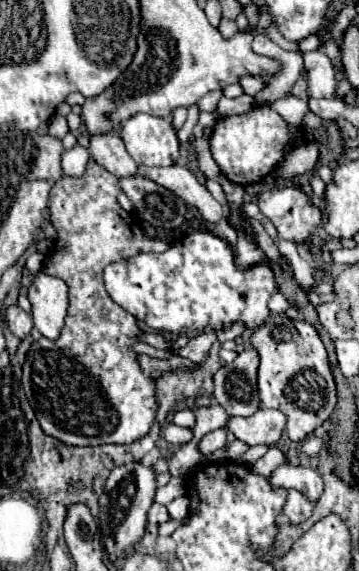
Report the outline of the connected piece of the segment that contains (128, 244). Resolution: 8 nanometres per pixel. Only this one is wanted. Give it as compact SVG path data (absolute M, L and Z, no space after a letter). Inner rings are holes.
M89 162L85 174L79 178L63 174L63 178L51 188L49 196L49 220L57 230L57 240L53 254L49 256L43 270L49 276L61 278L69 286L69 314L65 328L57 340L45 340L41 336L37 342L33 342L23 364L21 382L43 432L71 446L131 444L151 430L159 408L159 402L155 398L155 380L143 374L137 360L139 354L133 350L133 344L139 342L139 336L143 332L139 330L137 320L121 306L117 306L117 302L113 302L109 294L105 294L103 270L109 262L119 262L139 252L165 252L171 244L147 238L137 218L133 218L131 212L119 206L119 194L119 180L97 162ZM109 340L121 350L109 350Z

